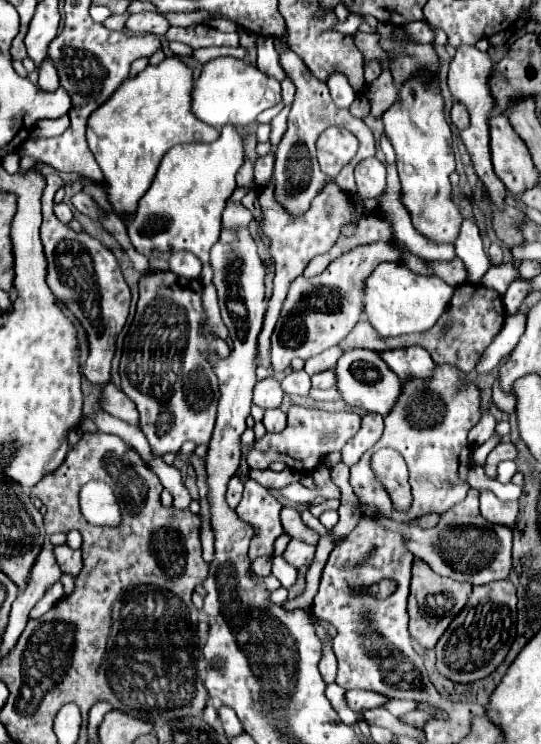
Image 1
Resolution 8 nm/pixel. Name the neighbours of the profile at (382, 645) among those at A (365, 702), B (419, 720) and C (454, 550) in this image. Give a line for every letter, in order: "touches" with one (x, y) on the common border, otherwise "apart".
A: touches (369, 690)
B: touches (426, 708)
C: touches (390, 532)

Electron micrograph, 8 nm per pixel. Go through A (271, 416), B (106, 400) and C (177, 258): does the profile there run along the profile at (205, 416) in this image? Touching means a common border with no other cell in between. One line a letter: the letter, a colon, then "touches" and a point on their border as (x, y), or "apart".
A: apart
B: touches (134, 403)
C: touches (182, 276)

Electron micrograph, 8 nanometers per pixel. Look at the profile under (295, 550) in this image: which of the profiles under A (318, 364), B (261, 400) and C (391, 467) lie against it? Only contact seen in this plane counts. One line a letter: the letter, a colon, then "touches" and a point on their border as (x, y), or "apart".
A: apart
B: apart
C: apart

